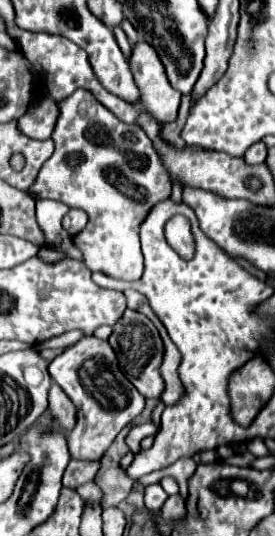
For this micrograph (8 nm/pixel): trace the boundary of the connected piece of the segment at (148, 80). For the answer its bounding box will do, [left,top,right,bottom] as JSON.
[130,43,182,123]

